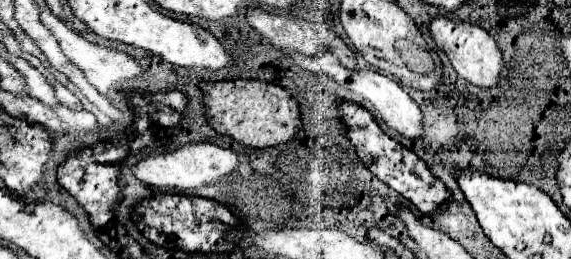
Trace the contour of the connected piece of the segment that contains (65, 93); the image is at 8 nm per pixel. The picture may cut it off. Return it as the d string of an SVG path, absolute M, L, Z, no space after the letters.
M47 78L47 82L49 82L51 86L55 86L55 96L57 96L57 100L59 100L63 106L67 106L67 108L71 108L71 110L81 110L81 108L83 108L83 104L81 104L63 84L59 84L55 78Z

